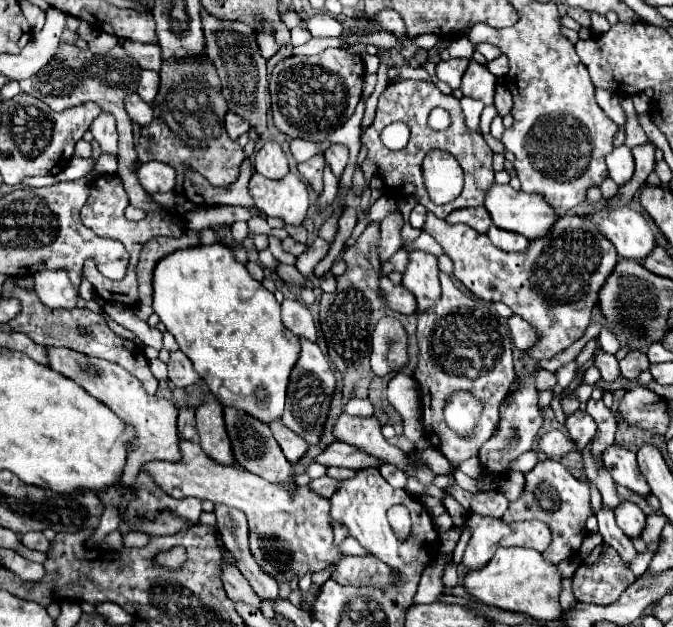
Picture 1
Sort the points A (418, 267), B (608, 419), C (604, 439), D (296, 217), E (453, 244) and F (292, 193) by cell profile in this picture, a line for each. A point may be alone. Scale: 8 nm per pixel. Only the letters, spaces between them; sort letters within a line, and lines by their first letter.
A
B C
D F
E

